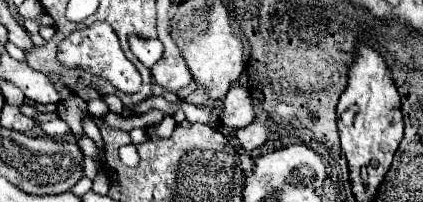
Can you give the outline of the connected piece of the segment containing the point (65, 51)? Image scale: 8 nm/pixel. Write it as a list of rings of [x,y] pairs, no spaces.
[[[93,23],[91,27],[85,29],[75,29],[71,35],[67,35],[57,49],[57,59],[61,65],[67,67],[81,67],[85,71],[91,71],[93,75],[99,75],[101,79],[109,81],[115,89],[133,95],[139,91],[141,87],[141,75],[135,69],[135,65],[131,61],[127,61],[127,57],[123,55],[121,47],[119,47],[119,39],[115,35],[115,31],[111,29],[111,25],[107,23]]]

